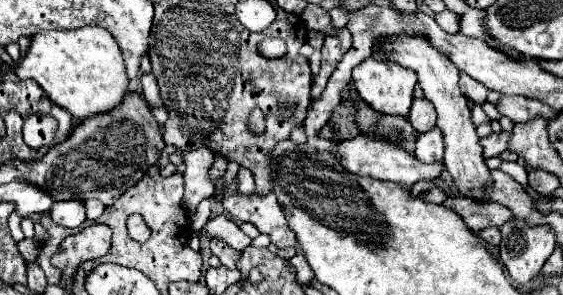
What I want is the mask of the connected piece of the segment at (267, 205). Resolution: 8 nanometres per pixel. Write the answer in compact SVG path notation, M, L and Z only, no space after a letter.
M223 177L211 179L211 183L221 191L221 203L235 221L253 223L261 233L267 233L271 237L271 243L275 243L279 249L299 247L295 233L289 229L283 207L277 203L273 193L243 195L237 191L237 177L231 183L225 183Z

